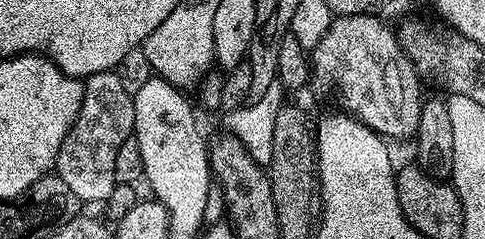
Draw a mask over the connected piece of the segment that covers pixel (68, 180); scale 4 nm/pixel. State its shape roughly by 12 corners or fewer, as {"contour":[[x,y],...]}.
{"contour":[[115,71],[87,76],[54,170],[83,205],[107,202],[135,100]]}

